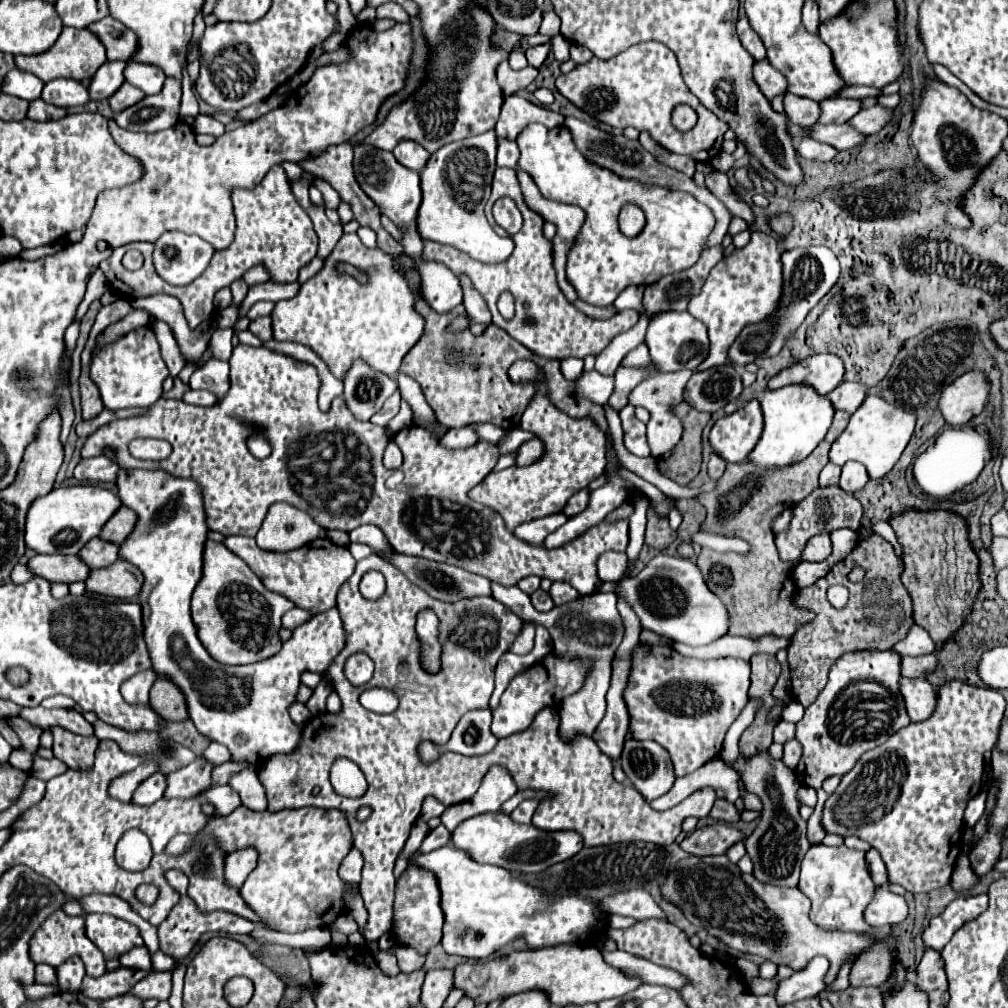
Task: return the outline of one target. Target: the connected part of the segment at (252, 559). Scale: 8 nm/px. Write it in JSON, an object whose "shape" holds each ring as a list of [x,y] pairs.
{"shape":[[[226,536],[224,546],[228,546],[228,550],[240,556],[268,590],[284,594],[296,606],[312,612],[324,612],[326,608],[336,606],[338,588],[354,574],[354,566],[356,566],[356,560],[348,552],[348,548],[342,548],[328,538],[314,540],[312,544],[306,544],[290,552],[262,550],[258,548],[254,538],[246,538],[246,536]]]}

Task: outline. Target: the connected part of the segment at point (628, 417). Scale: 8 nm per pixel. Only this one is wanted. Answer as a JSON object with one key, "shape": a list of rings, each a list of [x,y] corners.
{"shape":[[[628,404],[619,412],[624,428],[624,446],[630,454],[638,457],[650,456],[650,446],[646,442],[646,424],[634,418],[634,406]]]}

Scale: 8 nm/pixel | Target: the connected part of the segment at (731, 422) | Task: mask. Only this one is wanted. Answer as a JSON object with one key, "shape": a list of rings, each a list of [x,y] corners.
{"shape":[[[750,400],[746,402],[744,408],[738,408],[734,414],[716,420],[716,424],[710,430],[710,444],[714,452],[718,452],[726,462],[744,462],[752,452],[752,448],[756,446],[756,442],[760,440],[762,428],[764,428],[764,418],[762,418],[760,402]]]}

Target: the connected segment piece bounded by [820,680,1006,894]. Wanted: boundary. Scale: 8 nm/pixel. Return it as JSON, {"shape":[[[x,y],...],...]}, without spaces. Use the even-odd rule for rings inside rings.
{"shape":[[[960,680],[948,682],[942,688],[938,688],[938,704],[932,714],[932,718],[910,724],[904,730],[898,730],[884,746],[868,750],[856,766],[842,778],[840,786],[834,790],[834,794],[828,796],[824,810],[822,810],[822,828],[826,834],[838,834],[842,838],[846,836],[858,836],[864,842],[868,842],[872,848],[876,848],[882,856],[882,860],[888,872],[888,878],[908,892],[932,892],[936,888],[942,888],[948,884],[950,874],[954,870],[954,862],[958,860],[958,854],[962,852],[962,830],[964,830],[964,808],[968,800],[972,800],[980,788],[982,788],[982,774],[984,774],[984,752],[992,750],[996,746],[996,732],[1000,732],[1000,724],[1004,720],[1004,696],[998,690],[992,688],[976,688],[968,686]],[[898,758],[898,762],[904,766],[904,778],[898,782],[898,788],[894,788],[894,800],[892,804],[886,804],[886,794],[878,796],[876,800],[870,796],[858,796],[858,780],[868,764]]]}

